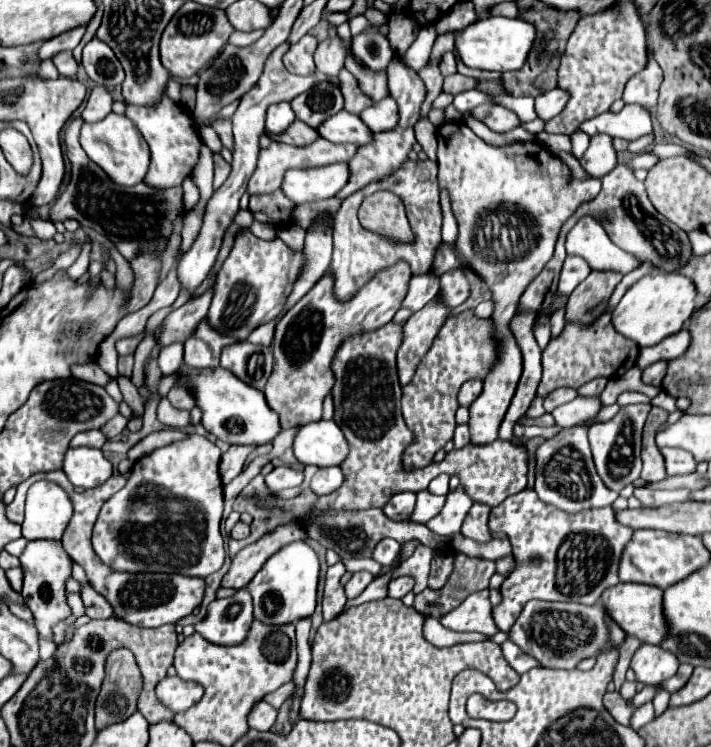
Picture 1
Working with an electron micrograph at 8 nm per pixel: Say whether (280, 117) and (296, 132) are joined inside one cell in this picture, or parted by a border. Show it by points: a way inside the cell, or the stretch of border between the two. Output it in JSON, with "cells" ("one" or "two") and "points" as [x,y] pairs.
{"cells":"two","points":[[265,129],[273,133],[280,133],[296,119]]}

